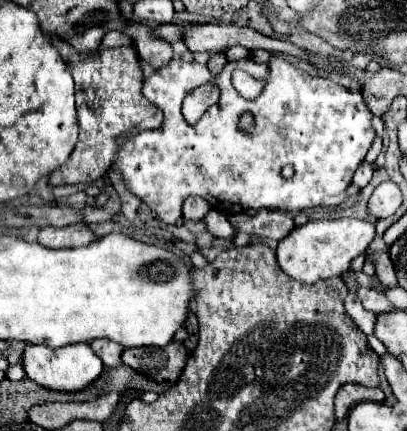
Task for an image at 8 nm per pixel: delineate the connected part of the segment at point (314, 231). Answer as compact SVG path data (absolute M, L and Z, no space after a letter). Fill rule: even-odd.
M318 219L308 221L302 227L294 227L284 239L280 239L276 249L276 259L280 269L302 283L316 283L318 279L340 277L350 269L350 261L366 253L370 241L374 239L374 225L360 219Z

